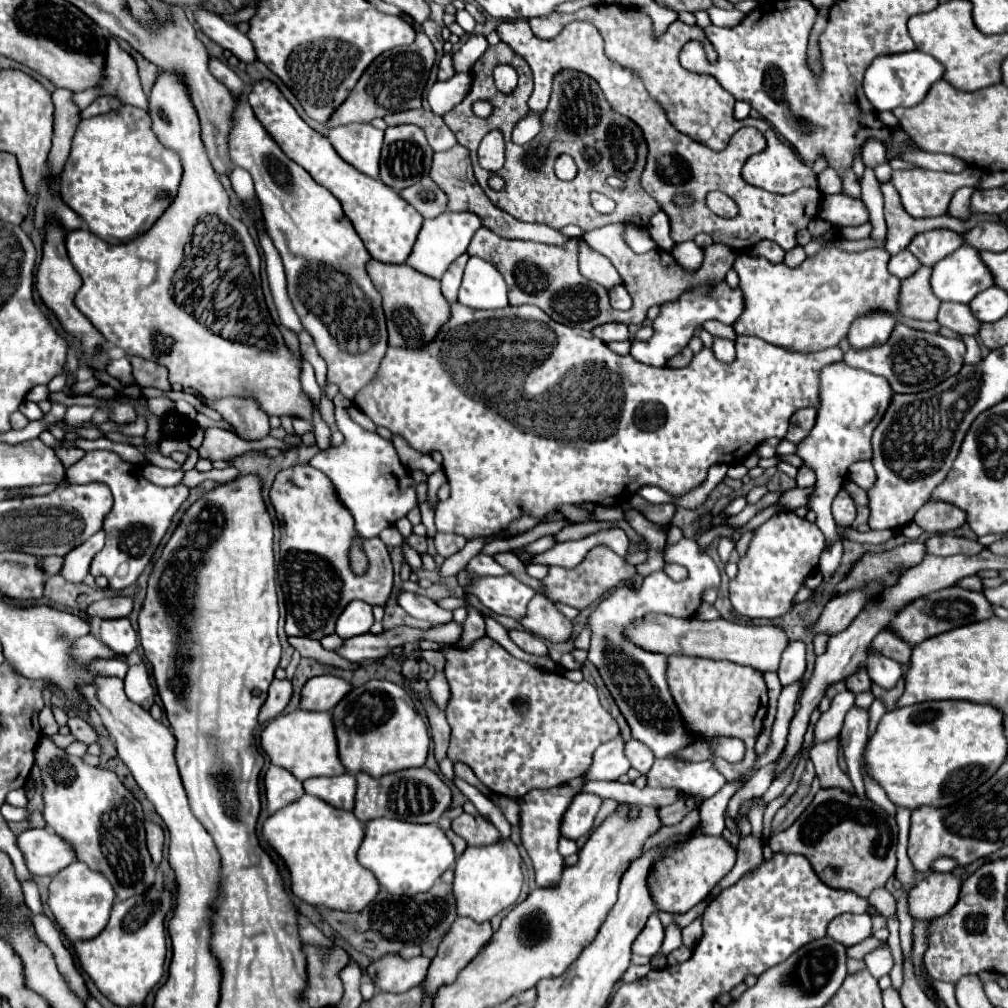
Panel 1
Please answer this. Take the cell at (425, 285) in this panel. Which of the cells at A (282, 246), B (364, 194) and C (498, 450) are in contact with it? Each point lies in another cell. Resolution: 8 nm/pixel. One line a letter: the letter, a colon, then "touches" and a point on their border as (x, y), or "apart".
A: touches (381, 300)
B: touches (387, 262)
C: touches (429, 342)

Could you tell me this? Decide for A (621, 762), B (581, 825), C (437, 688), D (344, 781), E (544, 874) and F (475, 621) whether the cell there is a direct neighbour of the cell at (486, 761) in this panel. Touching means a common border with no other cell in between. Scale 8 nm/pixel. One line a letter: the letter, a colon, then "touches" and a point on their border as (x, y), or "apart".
A: touches (595, 750)
B: apart
C: touches (448, 688)
D: apart
E: touches (551, 787)
F: touches (470, 644)

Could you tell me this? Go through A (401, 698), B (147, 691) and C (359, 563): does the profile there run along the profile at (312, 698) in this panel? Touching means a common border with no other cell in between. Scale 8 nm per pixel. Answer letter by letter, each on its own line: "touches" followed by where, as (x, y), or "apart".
A: touches (342, 699)
B: apart
C: apart

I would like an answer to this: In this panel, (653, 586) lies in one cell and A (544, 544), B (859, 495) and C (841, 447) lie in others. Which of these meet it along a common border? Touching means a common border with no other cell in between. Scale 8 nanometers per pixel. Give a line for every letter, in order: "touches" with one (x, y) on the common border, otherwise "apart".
A: apart
B: apart
C: apart

